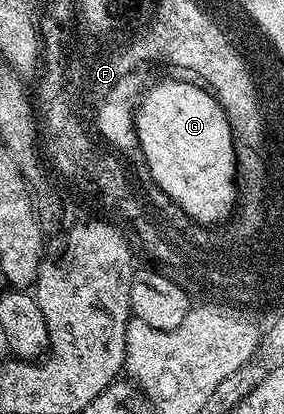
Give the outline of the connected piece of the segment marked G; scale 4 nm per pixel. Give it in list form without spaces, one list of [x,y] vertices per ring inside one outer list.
[[[172,77],[153,86],[146,88],[134,109],[136,136],[150,182],[163,190],[194,222],[226,223],[240,198],[235,135],[226,112],[215,95],[198,82]]]

